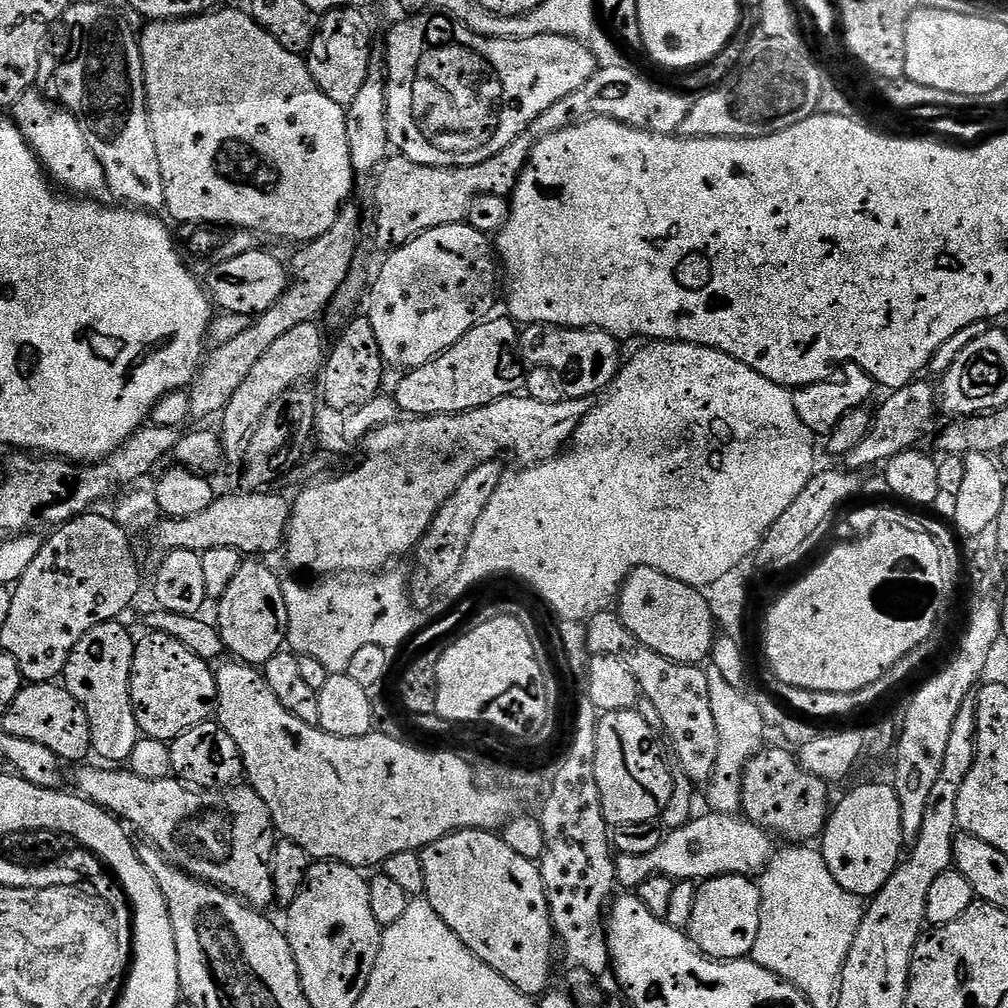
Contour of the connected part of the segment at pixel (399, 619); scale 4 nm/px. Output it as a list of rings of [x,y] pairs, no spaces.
[[[392,571],[364,574],[359,578],[320,578],[317,584],[299,584],[296,580],[281,579],[288,619],[287,647],[299,657],[309,656],[314,658],[314,662],[322,662],[329,674],[347,673],[354,654],[365,646],[382,646],[389,650],[400,648],[403,644],[405,647],[418,631],[418,612],[412,603],[409,573]]]

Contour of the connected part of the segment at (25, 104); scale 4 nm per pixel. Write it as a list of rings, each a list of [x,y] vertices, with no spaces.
[[[33,90],[18,98],[14,106],[14,119],[32,152],[40,159],[40,167],[57,189],[80,198],[92,198],[95,192],[105,191],[102,166],[98,158],[94,158],[94,150],[90,150],[90,142],[86,142],[82,126],[68,113],[67,108],[44,99],[39,91]]]

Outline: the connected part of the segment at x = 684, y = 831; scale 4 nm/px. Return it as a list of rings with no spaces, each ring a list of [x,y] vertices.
[[[709,811],[707,815],[697,815],[683,827],[671,829],[658,846],[658,850],[650,850],[650,854],[617,855],[617,885],[624,890],[639,890],[651,876],[669,876],[677,882],[703,882],[711,876],[752,878],[768,867],[774,855],[774,840],[760,825],[751,824],[740,814]]]

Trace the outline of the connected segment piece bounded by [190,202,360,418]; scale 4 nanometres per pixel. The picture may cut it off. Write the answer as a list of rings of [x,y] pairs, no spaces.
[[[349,202],[344,205],[334,226],[326,230],[326,234],[319,236],[317,240],[307,241],[304,248],[292,260],[290,264],[290,279],[288,288],[278,298],[270,310],[259,313],[249,328],[241,330],[237,336],[232,336],[221,348],[216,348],[207,353],[202,367],[190,388],[192,397],[192,416],[212,416],[223,412],[224,408],[238,390],[238,386],[246,379],[258,363],[258,358],[270,349],[275,339],[281,338],[282,334],[289,333],[294,326],[302,323],[319,321],[323,312],[329,311],[332,299],[346,278],[353,271],[352,255],[356,252],[356,235],[360,232],[360,216],[356,213],[355,203]]]

